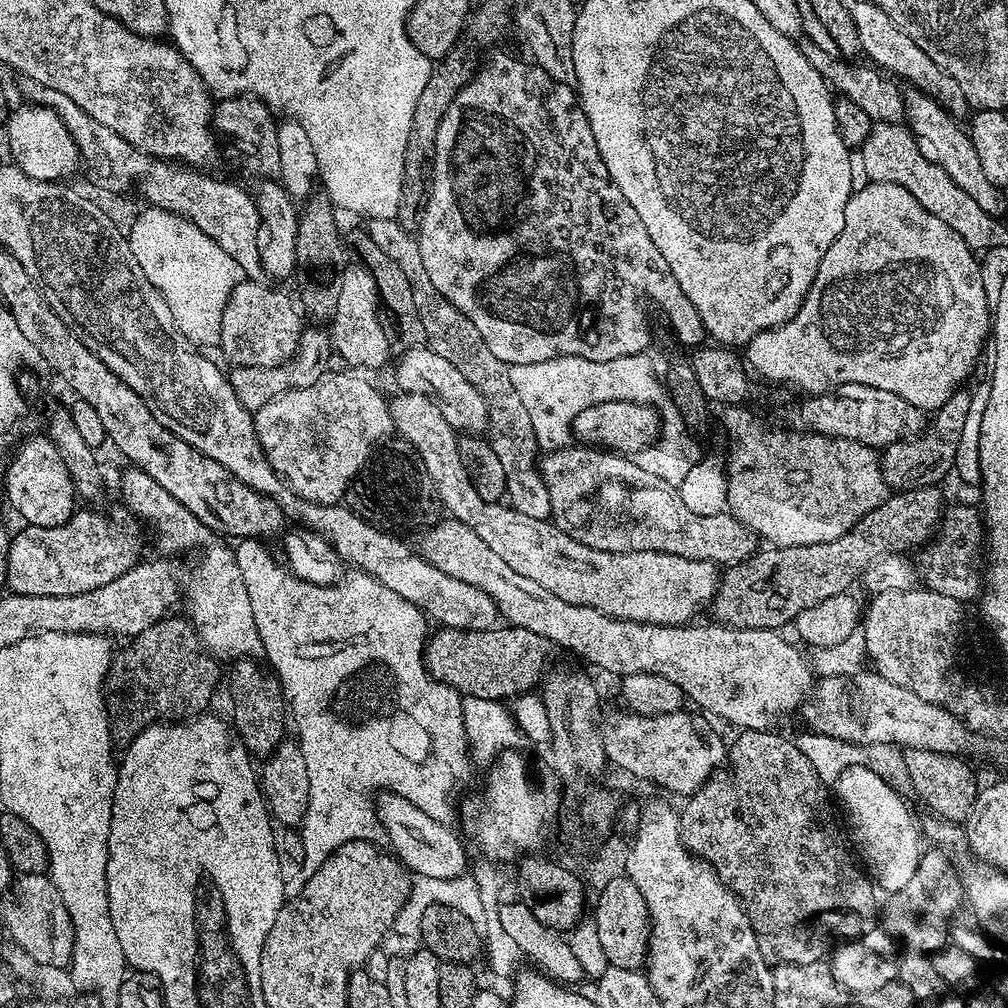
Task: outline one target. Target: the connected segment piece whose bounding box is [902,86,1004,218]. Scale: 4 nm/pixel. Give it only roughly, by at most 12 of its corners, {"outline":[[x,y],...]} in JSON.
{"outline":[[902,92],[906,127],[925,158],[992,217],[1004,196],[967,131],[941,101]]}

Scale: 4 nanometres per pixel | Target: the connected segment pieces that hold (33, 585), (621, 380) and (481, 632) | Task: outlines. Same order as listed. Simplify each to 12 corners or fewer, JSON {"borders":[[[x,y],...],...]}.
{"borders":[[[100,512],[21,527],[9,593],[73,596],[138,562]],[[647,355],[511,365],[537,433],[582,410],[646,404],[665,385]],[[437,627],[424,667],[483,701],[535,689],[542,638],[525,628]]]}

